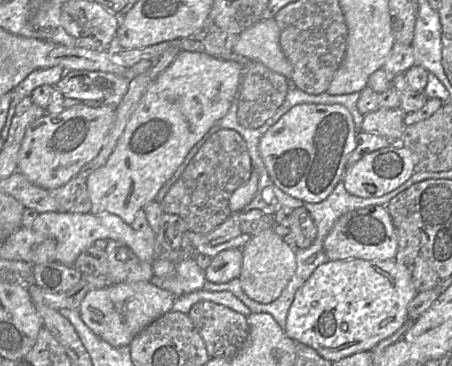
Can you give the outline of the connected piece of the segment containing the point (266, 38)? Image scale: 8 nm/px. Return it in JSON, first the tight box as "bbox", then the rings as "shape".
{"bbox":[233,18,292,80],"shape":[[[273,18],[262,19],[238,35],[233,52],[249,61],[260,62],[290,80],[292,64],[280,46],[280,30]]]}

